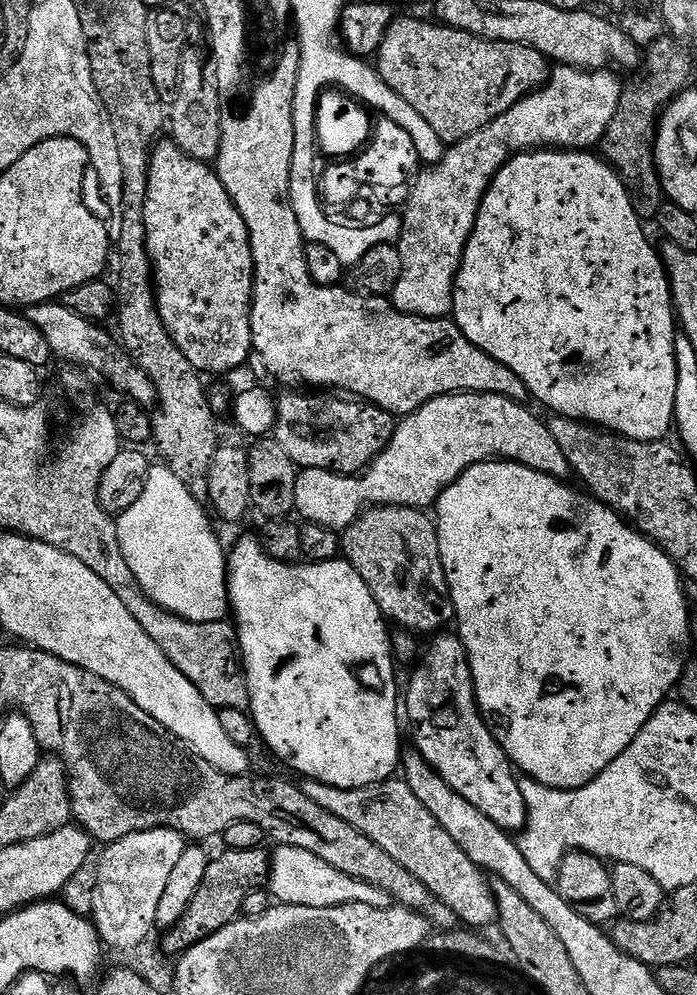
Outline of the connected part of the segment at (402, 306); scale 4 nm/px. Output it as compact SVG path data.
M556 66L551 69L550 79L547 84L531 91L524 99L510 110L506 110L506 114L502 114L487 128L478 130L474 134L470 134L470 138L459 140L456 144L451 145L445 151L444 157L437 164L431 165L427 170L428 173L417 182L413 188L410 188L408 203L403 209L404 228L400 231L400 239L398 247L400 249L400 257L402 258L402 274L398 278L398 286L394 286L394 290L390 293L390 303L392 307L399 312L406 312L409 316L430 316L433 318L444 318L451 313L452 310L452 291L456 285L456 275L460 269L460 263L464 257L466 250L466 242L470 238L470 234L474 230L474 222L478 218L478 210L482 206L482 198L486 194L486 190L492 185L492 179L498 174L498 170L502 170L504 163L513 156L519 156L521 152L530 152L533 150L592 150L603 140L606 130L610 126L610 118L614 118L614 110L618 110L618 102L622 91L622 83L616 76L617 73L612 70L585 70L582 68L565 68Z

